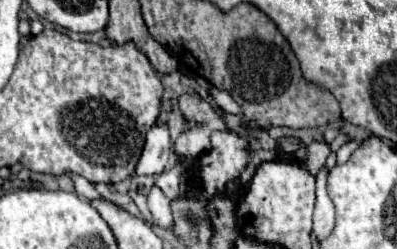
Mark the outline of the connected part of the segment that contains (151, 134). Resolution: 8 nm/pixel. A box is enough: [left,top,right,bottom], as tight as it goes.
[137,122,171,174]

